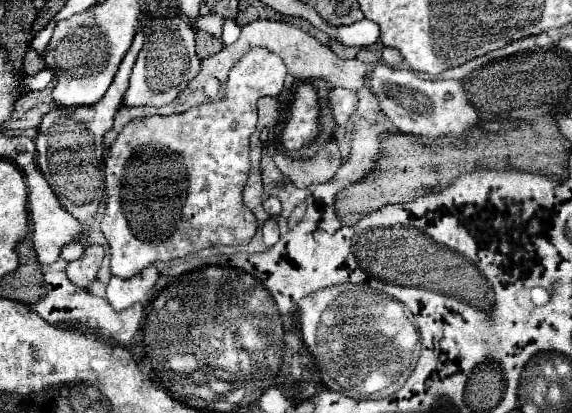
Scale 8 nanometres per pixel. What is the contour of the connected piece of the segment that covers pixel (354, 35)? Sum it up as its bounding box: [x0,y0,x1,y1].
[335,20,379,46]

